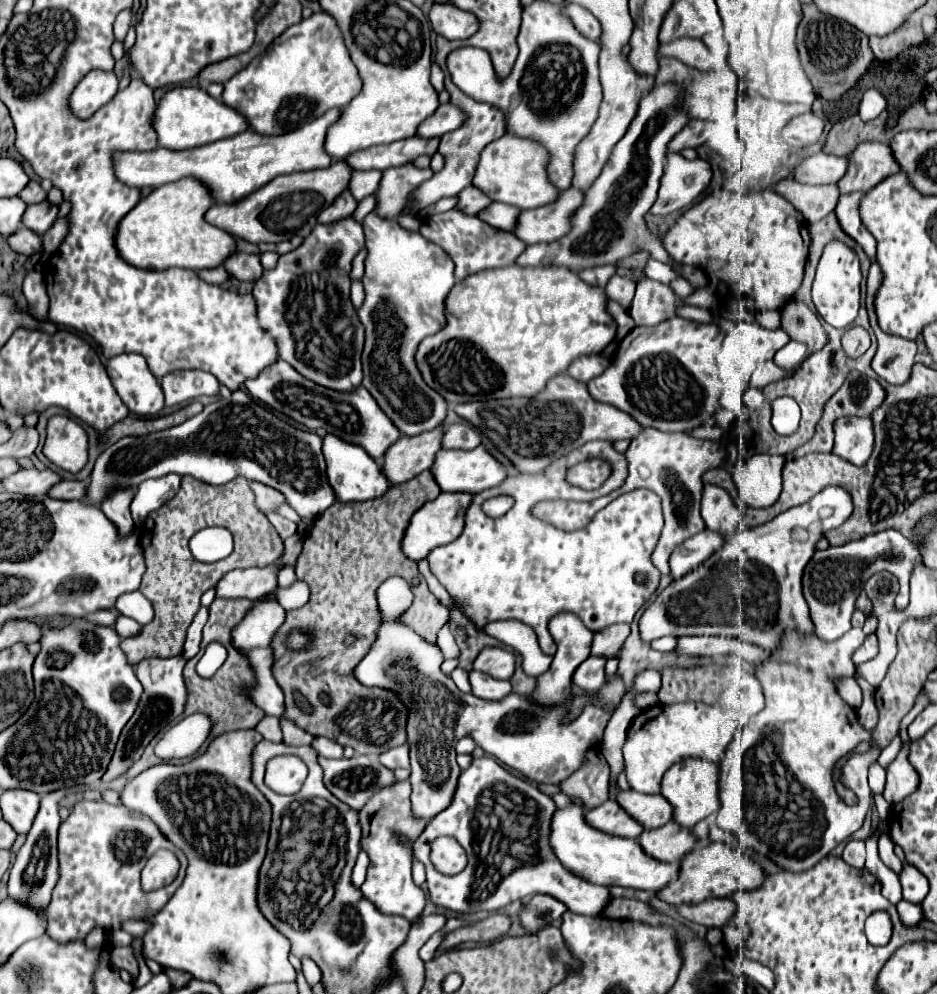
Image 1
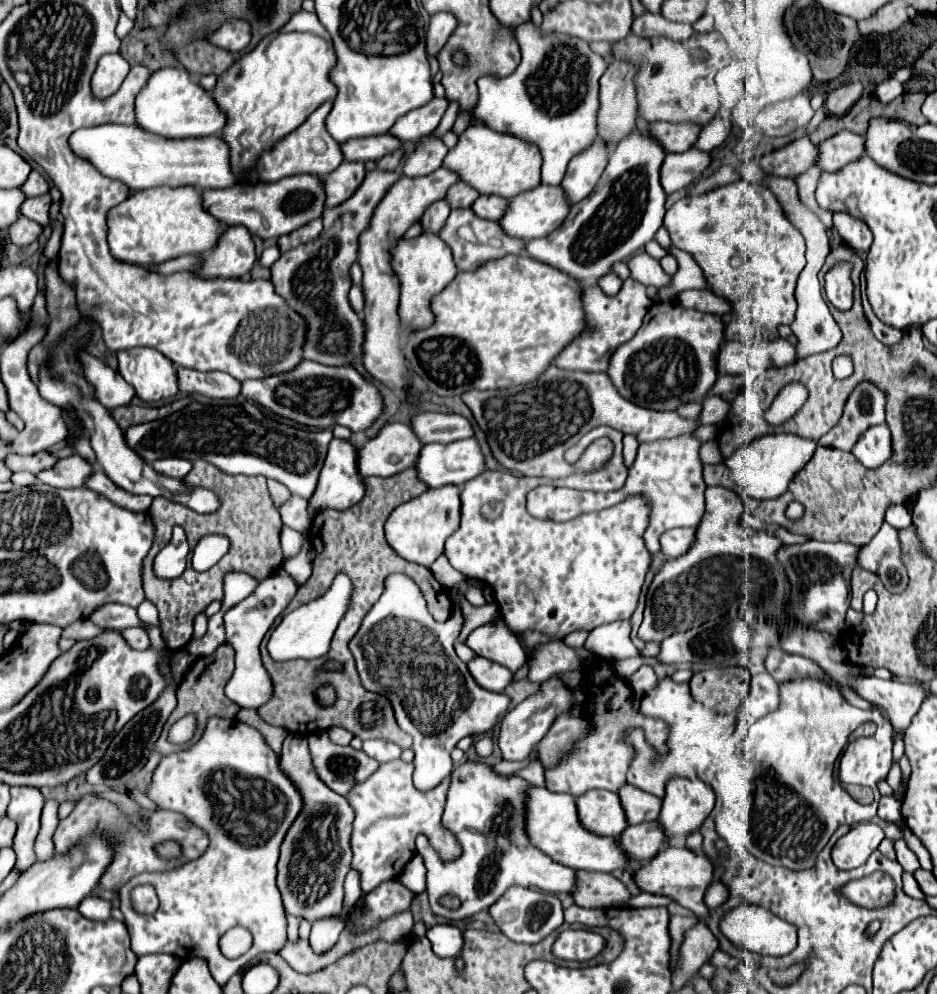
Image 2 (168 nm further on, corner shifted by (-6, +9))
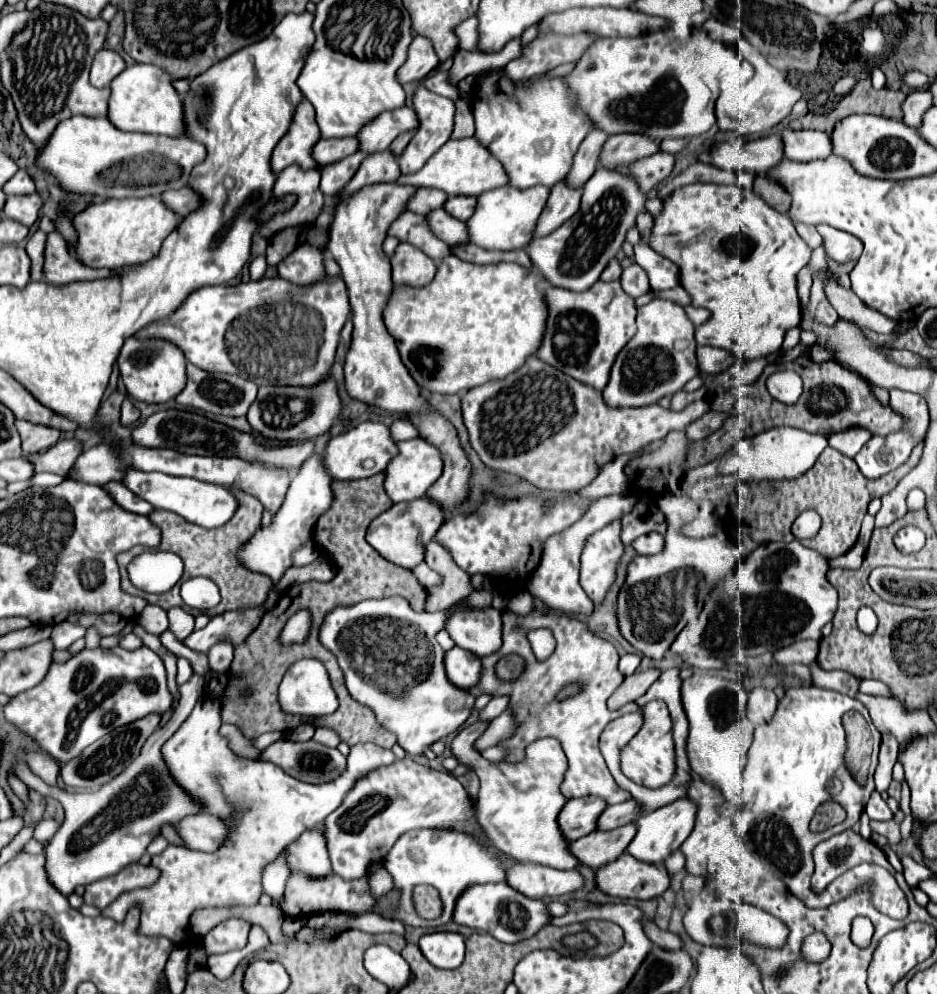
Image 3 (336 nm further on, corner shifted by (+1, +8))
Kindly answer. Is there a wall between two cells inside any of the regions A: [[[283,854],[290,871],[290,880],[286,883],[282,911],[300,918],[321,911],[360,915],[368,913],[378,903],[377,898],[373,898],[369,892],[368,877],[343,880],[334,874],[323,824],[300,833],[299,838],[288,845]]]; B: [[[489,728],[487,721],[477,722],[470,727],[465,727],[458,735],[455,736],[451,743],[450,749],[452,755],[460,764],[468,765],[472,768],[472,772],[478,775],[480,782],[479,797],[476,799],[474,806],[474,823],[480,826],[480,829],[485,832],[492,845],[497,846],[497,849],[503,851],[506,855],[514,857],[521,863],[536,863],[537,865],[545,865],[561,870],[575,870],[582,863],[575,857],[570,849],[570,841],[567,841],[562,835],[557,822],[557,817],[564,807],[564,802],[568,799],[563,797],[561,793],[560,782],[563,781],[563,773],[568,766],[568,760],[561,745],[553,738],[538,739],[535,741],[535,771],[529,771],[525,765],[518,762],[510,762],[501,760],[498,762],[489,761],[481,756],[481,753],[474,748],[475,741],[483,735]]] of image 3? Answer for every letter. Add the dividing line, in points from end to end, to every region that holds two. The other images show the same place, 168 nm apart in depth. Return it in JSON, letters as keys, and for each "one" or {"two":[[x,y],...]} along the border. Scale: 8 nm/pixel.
{"A":{"two":[[290,874],[301,872],[316,878],[333,874]]},"B":"one"}

